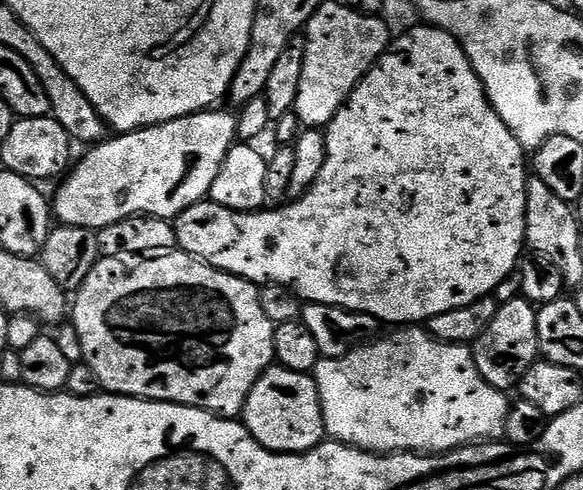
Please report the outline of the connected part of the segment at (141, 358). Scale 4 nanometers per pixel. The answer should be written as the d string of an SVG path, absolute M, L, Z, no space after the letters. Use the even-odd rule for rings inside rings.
M165 252L129 262L122 258L101 257L100 261L94 264L90 276L86 276L80 289L75 291L74 301L70 306L70 322L76 327L78 340L82 340L84 361L90 368L94 368L101 387L107 393L124 394L128 398L147 398L149 402L173 402L179 406L193 406L199 410L209 410L212 414L219 414L221 418L233 420L243 415L244 405L254 384L263 376L264 371L273 365L276 356L274 352L276 326L266 317L266 312L262 312L260 286L228 274L224 270L216 270L207 262L201 262L200 259L183 252Z

